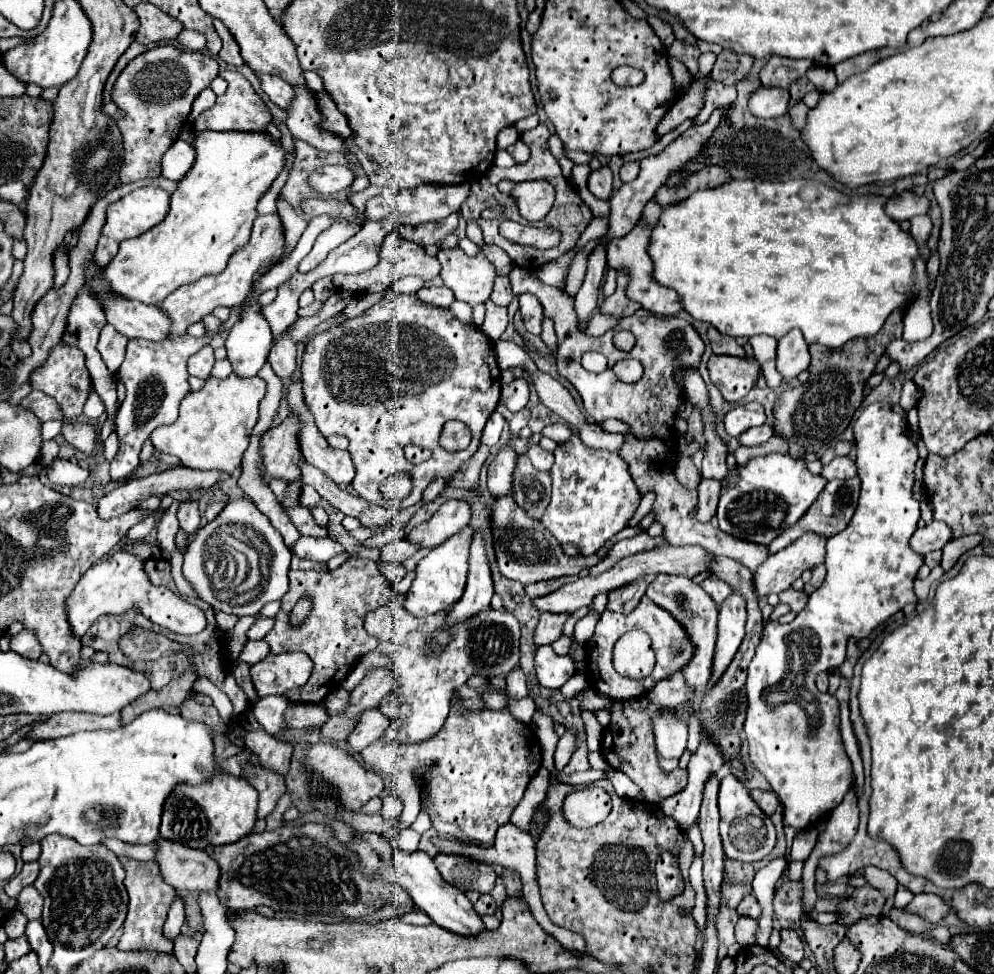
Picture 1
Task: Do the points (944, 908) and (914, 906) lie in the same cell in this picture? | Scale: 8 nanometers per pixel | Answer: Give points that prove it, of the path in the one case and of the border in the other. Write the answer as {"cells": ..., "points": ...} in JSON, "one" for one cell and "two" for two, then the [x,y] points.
{"cells":"one","points":[[929,903]]}

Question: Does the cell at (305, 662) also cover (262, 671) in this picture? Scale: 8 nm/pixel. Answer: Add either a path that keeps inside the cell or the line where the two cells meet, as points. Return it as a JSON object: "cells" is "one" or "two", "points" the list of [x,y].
{"cells":"one","points":[[272,667]]}

